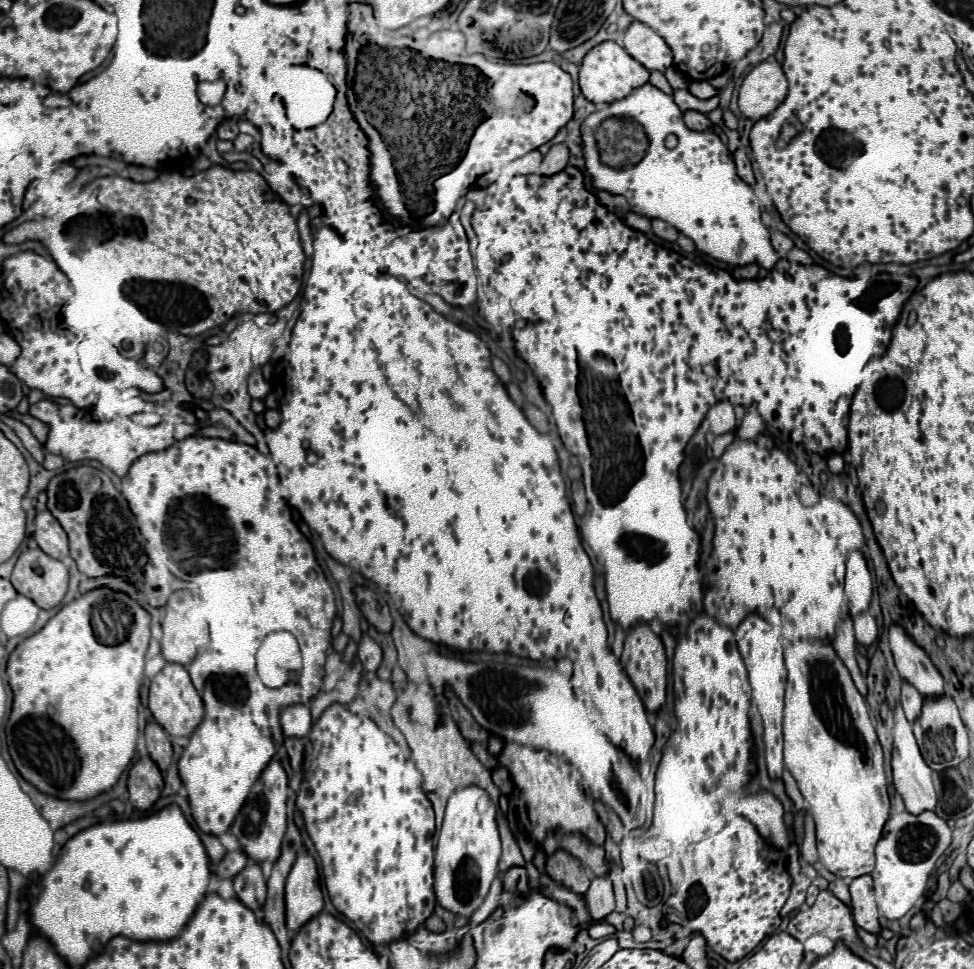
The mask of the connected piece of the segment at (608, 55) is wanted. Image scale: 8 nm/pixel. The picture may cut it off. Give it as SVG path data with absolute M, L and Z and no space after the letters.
M602 42L598 46L594 46L586 56L584 62L580 66L580 88L582 94L594 102L594 104L610 104L616 100L626 98L632 90L644 86L650 78L650 72L638 62L634 60L622 46L618 46L616 42Z

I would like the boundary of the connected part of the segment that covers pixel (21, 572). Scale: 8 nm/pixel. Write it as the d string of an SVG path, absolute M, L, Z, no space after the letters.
M40 548L26 550L18 556L12 572L14 588L32 598L40 608L50 610L58 606L68 588L68 568L44 554Z

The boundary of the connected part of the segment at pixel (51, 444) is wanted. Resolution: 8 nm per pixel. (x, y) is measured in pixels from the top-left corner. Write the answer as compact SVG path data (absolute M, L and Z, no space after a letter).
M44 398L30 406L30 414L38 420L42 420L48 426L48 440L44 444L46 452L62 454L66 462L78 462L78 460L98 460L102 466L112 470L118 476L126 476L128 468L136 458L148 452L158 452L168 448L172 438L172 426L168 422L160 422L156 426L140 426L132 418L116 418L110 422L96 422L90 412L86 416L64 422L60 418L60 406L52 402L50 398Z

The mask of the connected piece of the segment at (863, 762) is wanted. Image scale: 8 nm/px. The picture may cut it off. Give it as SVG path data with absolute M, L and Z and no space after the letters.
M794 640L794 642L790 642L790 644L786 646L786 650L784 650L784 666L786 666L786 670L788 670L786 700L784 700L784 766L790 770L790 774L792 774L792 776L794 776L794 780L798 782L798 790L800 790L800 794L804 796L804 808L802 808L802 810L796 810L796 806L794 806L795 811L804 811L805 807L810 808L810 812L812 812L812 816L814 816L814 822L816 822L816 836L818 836L818 854L820 854L820 862L822 862L822 864L824 864L832 874L836 874L836 876L840 876L840 878L858 878L860 874L870 874L870 872L874 870L874 846L876 846L876 842L882 838L882 828L884 828L884 824L886 824L886 820L888 820L888 814L890 814L890 798L888 798L888 790L886 790L886 774L884 774L884 762L882 762L882 748L880 748L880 742L878 742L876 730L874 730L872 720L870 720L870 714L868 714L866 698L856 690L856 686L854 686L854 682L852 682L852 678L850 678L848 668L846 668L846 666L844 666L844 662L840 660L840 656L838 656L838 654L836 654L836 650L832 648L832 644L830 644L830 642L826 642L826 640Z

